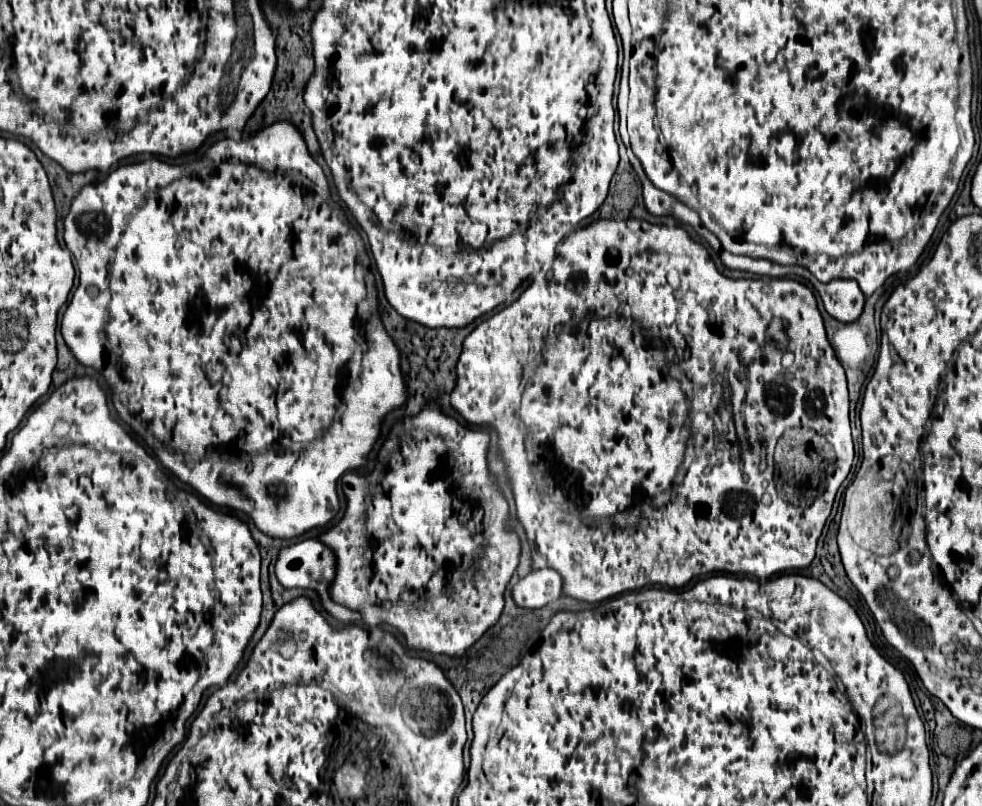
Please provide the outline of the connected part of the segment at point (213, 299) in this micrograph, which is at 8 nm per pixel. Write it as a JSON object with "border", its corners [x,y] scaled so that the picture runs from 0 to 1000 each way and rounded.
{"border":[[[283,150],[281,155],[269,158],[261,167],[257,167],[253,172],[234,170],[234,172],[222,175],[212,187],[212,192],[208,197],[204,197],[204,200],[193,200],[189,205],[171,205],[171,202],[161,200],[161,197],[149,197],[149,200],[138,202],[138,205],[120,207],[106,225],[102,225],[100,232],[86,232],[84,234],[84,239],[73,252],[73,259],[71,259],[71,264],[69,264],[67,274],[65,274],[65,282],[67,282],[65,284],[67,306],[73,311],[73,316],[77,319],[77,326],[79,326],[81,354],[75,361],[73,373],[69,376],[69,381],[65,386],[63,416],[65,416],[69,431],[73,433],[73,438],[77,440],[77,445],[81,450],[98,455],[100,460],[104,460],[104,465],[108,468],[108,473],[114,480],[114,500],[116,500],[124,525],[128,525],[134,535],[138,535],[151,550],[151,555],[155,555],[159,560],[159,565],[165,572],[165,577],[169,577],[175,587],[179,587],[187,599],[196,602],[206,617],[210,617],[218,627],[236,629],[240,634],[253,636],[259,644],[261,654],[269,664],[283,666],[283,669],[297,669],[297,666],[303,666],[303,664],[308,664],[310,659],[314,659],[318,654],[332,651],[346,632],[346,622],[344,622],[344,612],[342,612],[342,597],[346,594],[348,587],[352,587],[356,582],[365,582],[365,579],[371,577],[373,565],[377,562],[379,552],[385,545],[389,517],[395,510],[399,510],[401,505],[407,505],[413,498],[413,478],[411,478],[411,470],[409,470],[409,463],[407,463],[407,438],[405,438],[401,423],[397,421],[397,416],[393,413],[393,408],[391,408],[391,403],[387,398],[387,391],[385,391],[385,371],[383,371],[381,341],[377,339],[377,321],[375,321],[371,299],[367,297],[365,287],[360,287],[360,279],[354,274],[354,269],[348,264],[348,259],[338,249],[332,217],[330,217],[328,207],[314,190],[305,163],[299,155],[295,155],[293,150]]]}

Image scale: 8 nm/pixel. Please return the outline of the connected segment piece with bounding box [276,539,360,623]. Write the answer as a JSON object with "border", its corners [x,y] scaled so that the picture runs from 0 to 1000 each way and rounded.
{"border":[[[310,669],[305,674],[285,681],[283,696],[281,696],[281,718],[289,731],[318,731],[318,733],[322,733],[332,761],[336,761],[346,773],[363,773],[363,770],[367,770],[367,763],[354,753],[340,748],[334,738],[334,728],[340,718],[340,706],[342,706],[342,701],[340,701],[338,681],[332,679],[330,674],[326,674],[324,669]]]}

